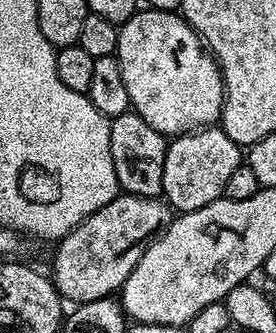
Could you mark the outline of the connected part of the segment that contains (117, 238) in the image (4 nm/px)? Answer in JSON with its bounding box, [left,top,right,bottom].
[51,192,171,304]

